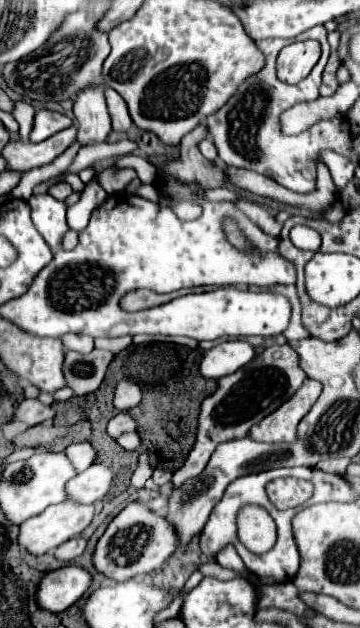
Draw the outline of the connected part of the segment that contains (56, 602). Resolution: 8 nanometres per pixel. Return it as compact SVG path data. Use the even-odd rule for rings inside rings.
M68 564L58 570L52 570L40 582L36 594L38 606L50 612L64 612L84 596L90 584L90 572L78 564Z

